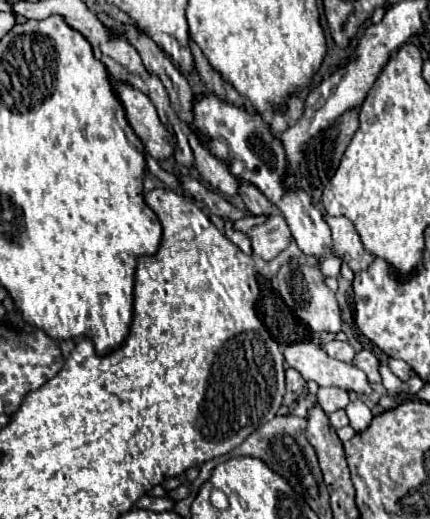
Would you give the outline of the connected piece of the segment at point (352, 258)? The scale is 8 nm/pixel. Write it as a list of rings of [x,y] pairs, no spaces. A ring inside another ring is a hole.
[[[325,214],[325,220],[327,220],[327,224],[331,226],[331,232],[333,232],[335,254],[339,258],[343,258],[355,274],[369,268],[369,264],[373,262],[373,256],[365,252],[355,226],[345,216],[335,218],[335,216]]]

